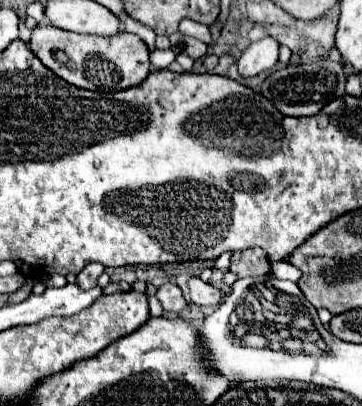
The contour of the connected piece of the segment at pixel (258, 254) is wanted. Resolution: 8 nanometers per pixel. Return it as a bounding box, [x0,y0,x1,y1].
[230,248,270,278]

